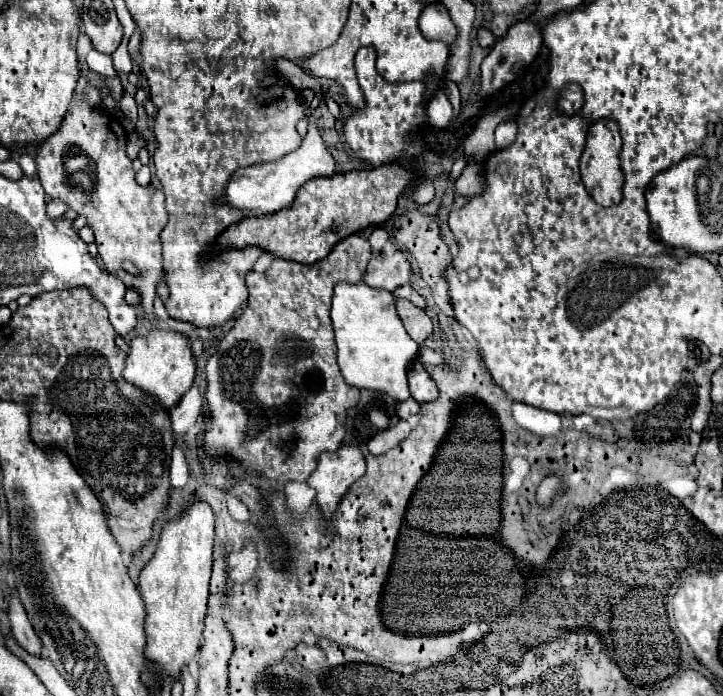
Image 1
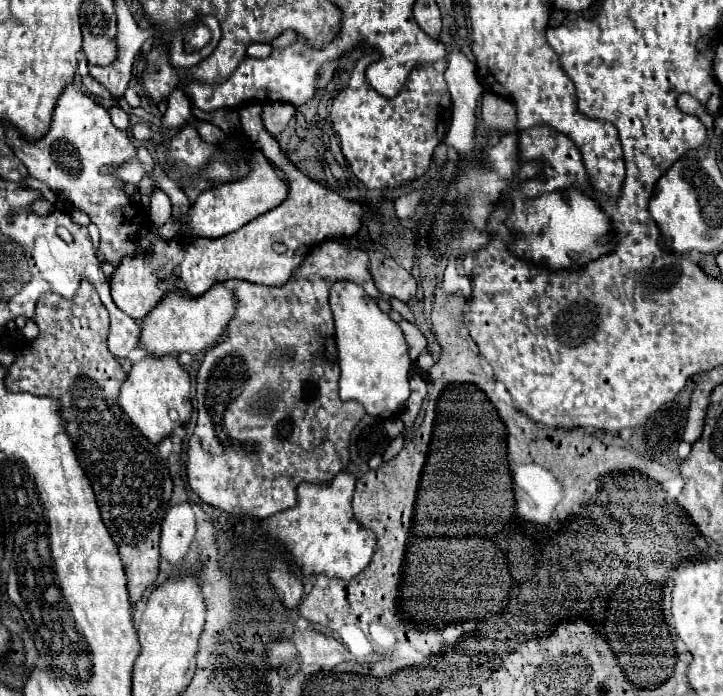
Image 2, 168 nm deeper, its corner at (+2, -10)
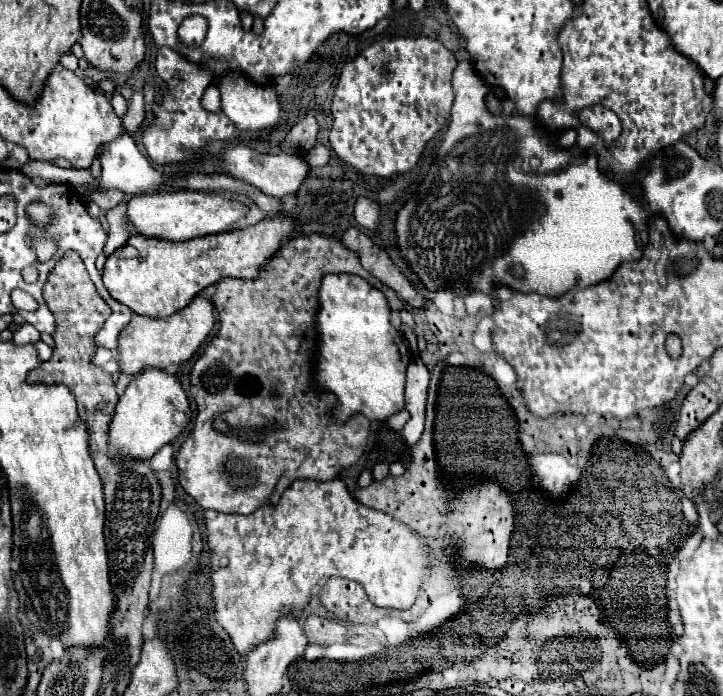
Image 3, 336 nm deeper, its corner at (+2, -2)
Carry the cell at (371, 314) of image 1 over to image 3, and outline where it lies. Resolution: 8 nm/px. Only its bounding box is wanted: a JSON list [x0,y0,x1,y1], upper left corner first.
[314,275,410,423]

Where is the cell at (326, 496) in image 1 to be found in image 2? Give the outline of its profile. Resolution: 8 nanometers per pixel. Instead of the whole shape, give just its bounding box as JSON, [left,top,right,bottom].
[264,471,376,579]

